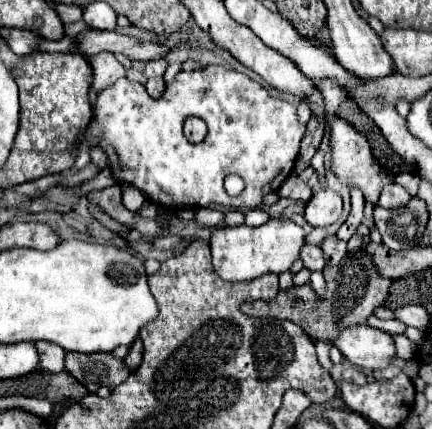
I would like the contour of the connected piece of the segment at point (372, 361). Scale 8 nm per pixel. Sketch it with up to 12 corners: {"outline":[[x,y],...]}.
{"outline":[[368,324],[332,340],[346,360],[382,370],[396,356],[392,336]]}

